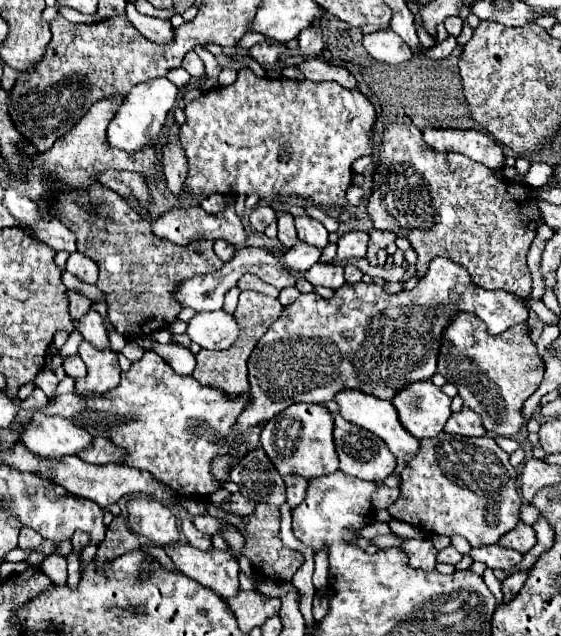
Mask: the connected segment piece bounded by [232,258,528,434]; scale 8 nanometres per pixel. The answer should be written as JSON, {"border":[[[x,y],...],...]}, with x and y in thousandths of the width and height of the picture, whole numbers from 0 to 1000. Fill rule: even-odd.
{"border":[[[774,406],[766,412],[763,431],[745,440],[742,453],[731,459],[688,462],[670,447],[617,443],[613,453],[595,456],[592,469],[570,469],[560,459],[535,462],[503,487],[499,500],[481,509],[478,522],[460,535],[446,557],[442,601],[449,629],[428,651],[428,660],[414,678],[428,682],[446,670],[472,668],[496,648],[528,632],[574,635],[581,629],[595,629],[595,619],[613,610],[631,610],[667,619],[681,629],[699,629],[699,623],[724,604],[759,594],[766,597],[777,585],[784,528],[813,491],[845,491],[856,503],[866,506],[873,525],[895,525],[898,519],[941,500],[941,484],[927,469],[906,462],[902,456],[863,456],[845,450],[834,428],[795,406]]]}

